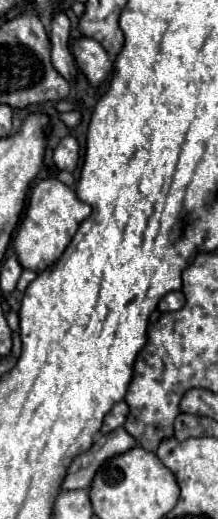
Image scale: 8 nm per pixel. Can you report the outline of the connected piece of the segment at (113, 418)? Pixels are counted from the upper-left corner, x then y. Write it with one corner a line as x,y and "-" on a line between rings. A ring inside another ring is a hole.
125,401
117,403
117,405
115,405
115,407
109,411
109,415
103,419
101,433
103,433
103,435
107,435
107,433
111,433
113,429
121,427
121,425
125,423
125,419
127,419
127,413
129,413
129,407
127,407
127,403
125,403

